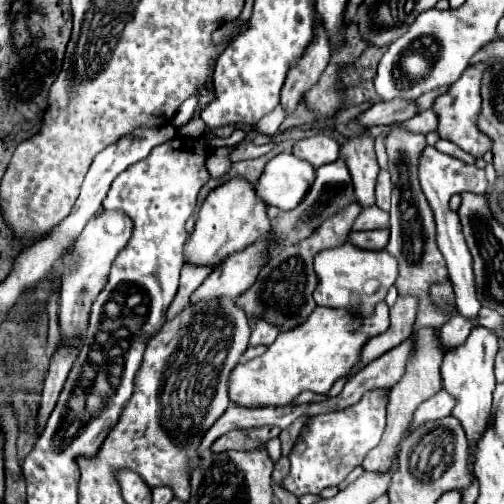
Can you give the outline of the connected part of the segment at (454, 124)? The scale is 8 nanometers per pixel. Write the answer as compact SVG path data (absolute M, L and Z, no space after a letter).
M488 62L466 68L464 74L460 76L460 80L454 82L452 88L444 96L438 96L434 102L434 112L440 118L440 124L438 124L440 138L454 142L456 146L466 150L474 158L482 158L486 150L492 150L492 142L484 134L480 134L476 128L476 116L480 112L480 78L486 68L488 68Z

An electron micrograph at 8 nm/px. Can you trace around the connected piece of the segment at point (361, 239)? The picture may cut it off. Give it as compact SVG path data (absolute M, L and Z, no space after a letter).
M388 228L380 230L368 230L368 232L352 232L350 242L364 250L382 250L388 244Z

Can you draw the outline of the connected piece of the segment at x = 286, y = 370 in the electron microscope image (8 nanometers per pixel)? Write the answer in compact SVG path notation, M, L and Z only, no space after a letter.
M386 302L376 304L370 316L360 316L346 312L344 308L324 308L316 310L306 318L304 324L294 330L282 332L268 350L246 362L238 364L230 374L230 400L244 408L260 406L288 406L302 390L312 390L316 394L326 394L338 378L348 378L354 366L360 362L360 350L364 344L386 332L388 306Z

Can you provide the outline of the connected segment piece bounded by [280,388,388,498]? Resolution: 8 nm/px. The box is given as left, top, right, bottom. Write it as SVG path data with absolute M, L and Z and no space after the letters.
M378 388L364 392L352 406L308 418L306 430L298 436L290 452L290 472L280 486L298 498L304 494L320 494L328 486L338 486L356 466L362 464L364 456L378 446L386 428L386 406L388 390Z

